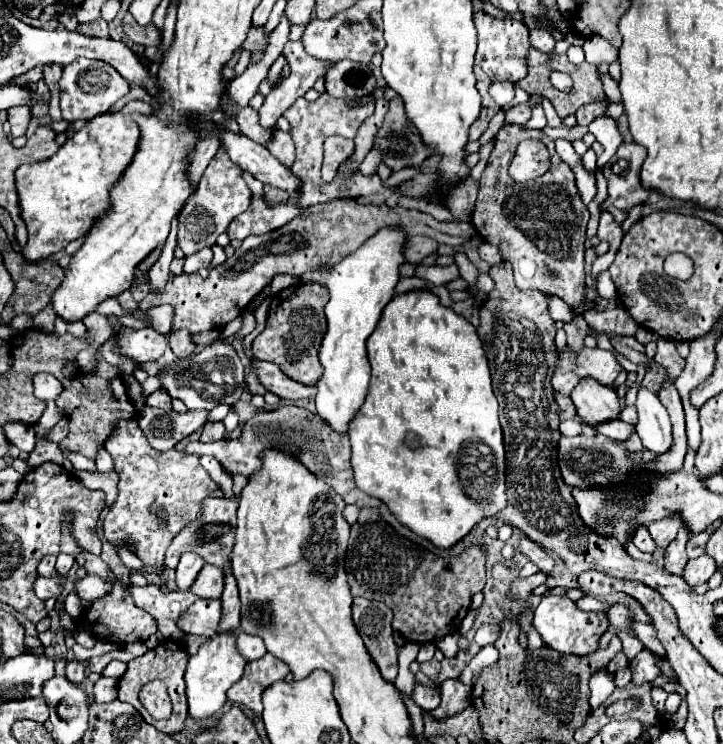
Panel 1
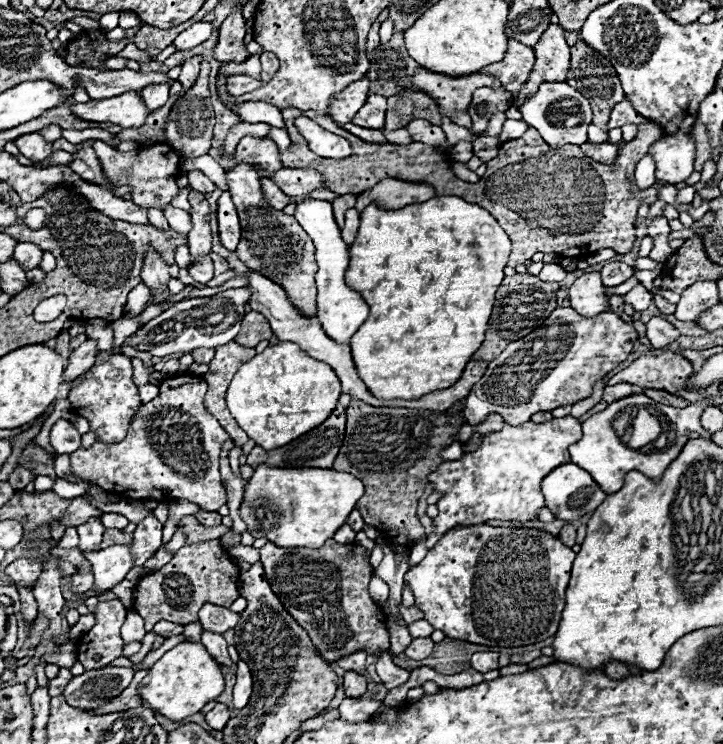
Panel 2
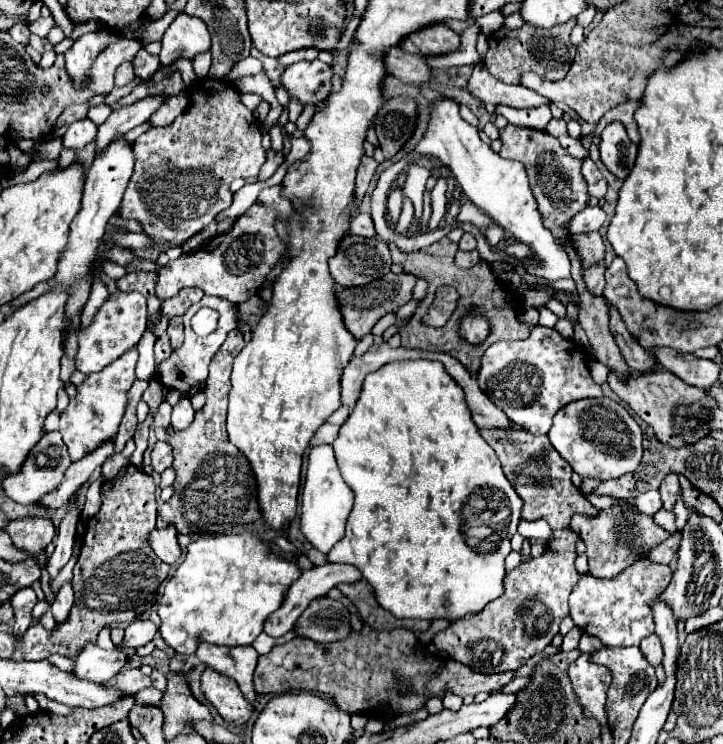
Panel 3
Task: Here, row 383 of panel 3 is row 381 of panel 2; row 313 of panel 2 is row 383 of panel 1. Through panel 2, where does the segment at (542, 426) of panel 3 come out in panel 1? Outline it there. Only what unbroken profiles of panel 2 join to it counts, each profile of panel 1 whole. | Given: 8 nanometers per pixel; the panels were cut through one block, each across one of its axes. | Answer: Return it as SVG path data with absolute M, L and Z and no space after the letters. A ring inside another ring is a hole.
M568 348L560 354L556 372L552 376L552 386L556 394L570 394L580 378L592 376L600 384L614 386L614 380L624 372L622 364L616 360L616 354L600 348L582 348L578 354L572 354Z

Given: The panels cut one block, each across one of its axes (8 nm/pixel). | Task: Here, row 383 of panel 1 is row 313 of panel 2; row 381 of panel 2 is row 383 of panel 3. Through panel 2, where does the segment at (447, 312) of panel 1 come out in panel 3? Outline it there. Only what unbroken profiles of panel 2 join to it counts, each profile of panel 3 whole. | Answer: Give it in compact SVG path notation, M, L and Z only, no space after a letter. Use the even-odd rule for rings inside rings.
M416 360L416 362L392 362L384 364L380 370L368 374L364 380L360 398L348 416L348 420L340 426L338 438L334 440L334 452L340 466L340 472L346 480L346 484L354 490L354 506L350 510L344 538L328 552L328 558L332 562L344 562L356 566L362 576L370 582L370 586L376 590L376 598L384 610L392 612L396 618L422 618L422 620L434 620L434 618L450 618L460 620L462 616L470 612L480 612L490 600L498 598L502 594L502 578L504 578L504 558L511 552L510 538L516 534L516 526L520 522L520 508L522 500L508 482L508 478L502 472L500 460L496 458L492 446L480 436L478 426L472 422L472 412L468 410L468 404L464 402L464 390L448 378L448 372L440 362L432 360Z

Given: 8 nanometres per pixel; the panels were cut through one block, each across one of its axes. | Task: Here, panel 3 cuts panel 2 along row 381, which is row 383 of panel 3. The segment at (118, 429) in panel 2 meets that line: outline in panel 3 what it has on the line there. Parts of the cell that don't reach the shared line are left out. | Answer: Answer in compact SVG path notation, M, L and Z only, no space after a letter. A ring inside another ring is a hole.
M132 348L130 352L120 356L116 362L106 366L102 372L90 374L78 386L78 396L74 400L70 400L68 408L60 416L60 434L62 434L64 444L68 446L72 462L84 458L98 444L116 436L118 424L126 410L126 400L128 400L126 394L128 394L132 382L136 380L136 374L134 374L136 358L138 358L138 352L136 352L136 348Z

